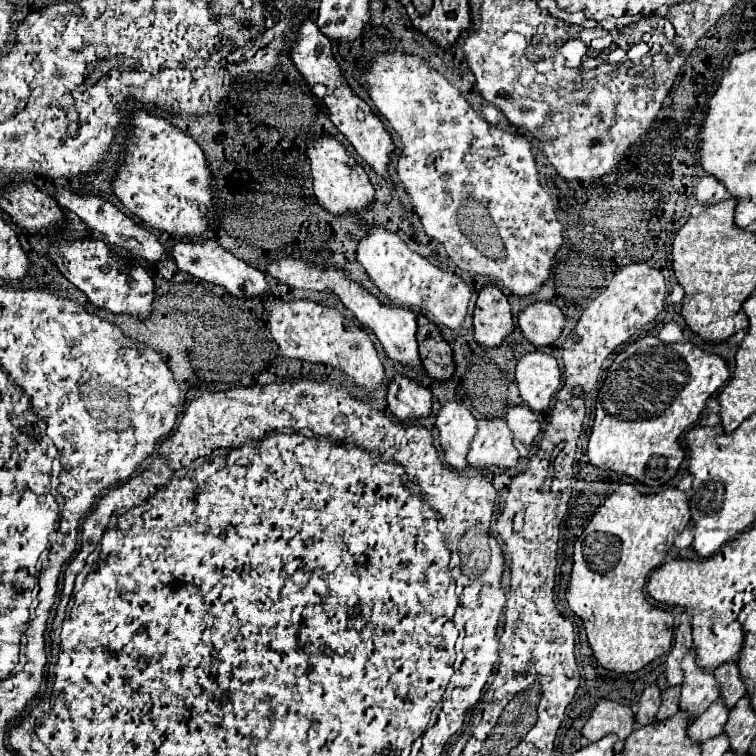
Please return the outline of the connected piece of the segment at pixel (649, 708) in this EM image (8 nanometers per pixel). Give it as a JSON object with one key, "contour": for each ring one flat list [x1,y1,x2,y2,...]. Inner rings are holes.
{"contour":[[649,685,641,699,639,699,639,711,635,713,635,721,639,725,647,725,647,723,653,723,655,721,655,713,661,705,661,691,657,685]]}

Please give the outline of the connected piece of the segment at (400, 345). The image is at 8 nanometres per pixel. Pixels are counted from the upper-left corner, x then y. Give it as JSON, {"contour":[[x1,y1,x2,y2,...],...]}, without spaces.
{"contour":[[283,257,283,259,267,265,265,273,271,275,273,279,277,279,279,283,285,283,285,285,289,285,293,289,311,289,311,291,329,289,331,293,335,293,341,299,341,303,347,309,351,309,355,313,355,317,365,327,369,327,377,335,377,339,385,347,385,353,393,361,399,361,399,363,411,365,411,367,421,367,421,363,419,363,419,351,417,351,417,339,415,339,417,323,415,323,415,313,411,309,393,309,393,307,387,307,387,305,379,303,379,299,375,295,371,295,361,283,349,279,341,269,313,265,313,263,307,263,307,261,297,259,297,257]]}

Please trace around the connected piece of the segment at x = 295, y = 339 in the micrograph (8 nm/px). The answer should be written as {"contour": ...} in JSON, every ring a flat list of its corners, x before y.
{"contour":[[279,301,267,307,271,337,279,345,283,357,301,359,307,363,327,363,347,373,357,387,375,391,383,379,383,365,377,357,375,345,367,331,353,319,347,319,333,307,319,305,315,301]]}

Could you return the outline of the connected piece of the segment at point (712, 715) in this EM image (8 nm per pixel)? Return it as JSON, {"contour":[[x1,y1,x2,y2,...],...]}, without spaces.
{"contour":[[717,699,691,727,689,727,689,737,695,743,705,743,707,739,713,739,721,733,725,725,725,717,729,717,729,709,723,705,721,699]]}

